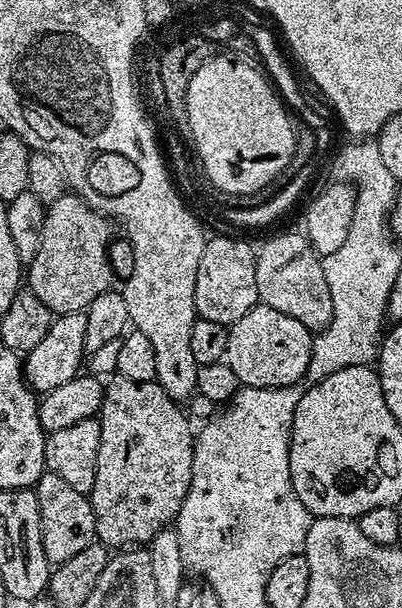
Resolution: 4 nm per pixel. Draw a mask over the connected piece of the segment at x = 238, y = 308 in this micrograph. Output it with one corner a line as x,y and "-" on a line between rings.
216,236
207,241
202,250
202,262
198,262
198,278
194,282
194,306
199,319
230,326
242,318
260,299
256,277
256,248
244,240
232,236

